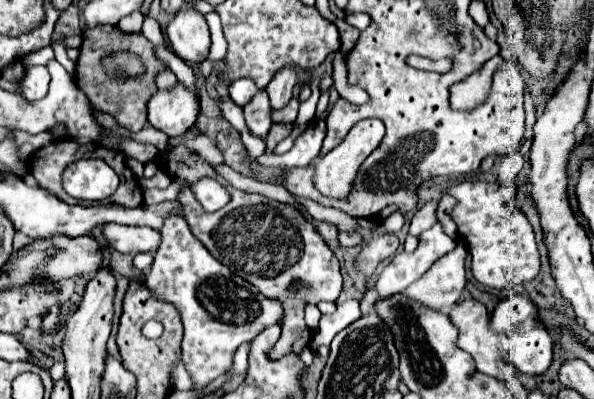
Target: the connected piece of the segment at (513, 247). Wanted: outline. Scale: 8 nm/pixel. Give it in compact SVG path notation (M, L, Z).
M470 182L452 184L442 194L456 200L450 218L458 226L458 238L466 244L472 258L474 278L496 290L522 286L540 272L540 254L534 240L534 230L516 202L516 184Z

